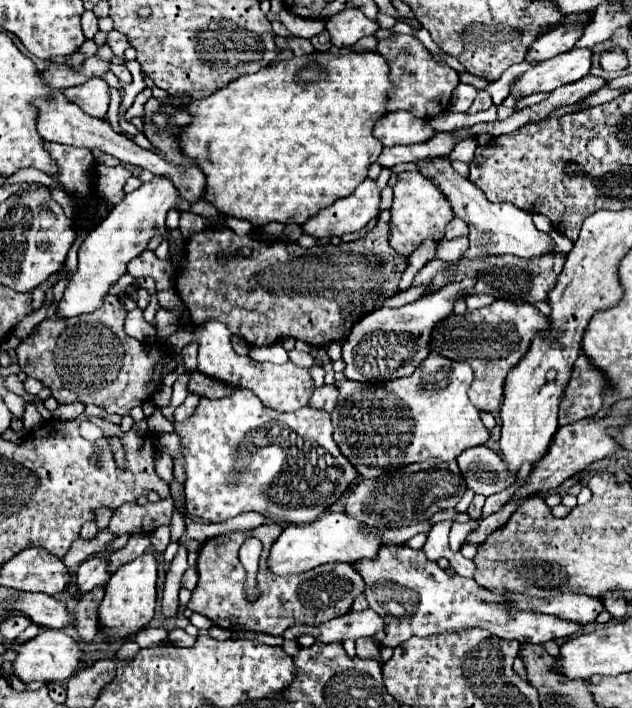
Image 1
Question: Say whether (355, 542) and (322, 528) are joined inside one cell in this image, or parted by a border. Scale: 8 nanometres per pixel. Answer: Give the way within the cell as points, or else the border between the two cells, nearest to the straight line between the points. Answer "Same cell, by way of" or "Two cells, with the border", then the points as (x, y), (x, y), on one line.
Same cell, by way of (340, 535)

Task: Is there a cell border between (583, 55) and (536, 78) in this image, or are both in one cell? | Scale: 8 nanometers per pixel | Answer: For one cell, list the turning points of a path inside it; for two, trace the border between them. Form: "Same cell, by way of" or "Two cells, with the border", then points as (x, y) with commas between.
Same cell, by way of (559, 69)

